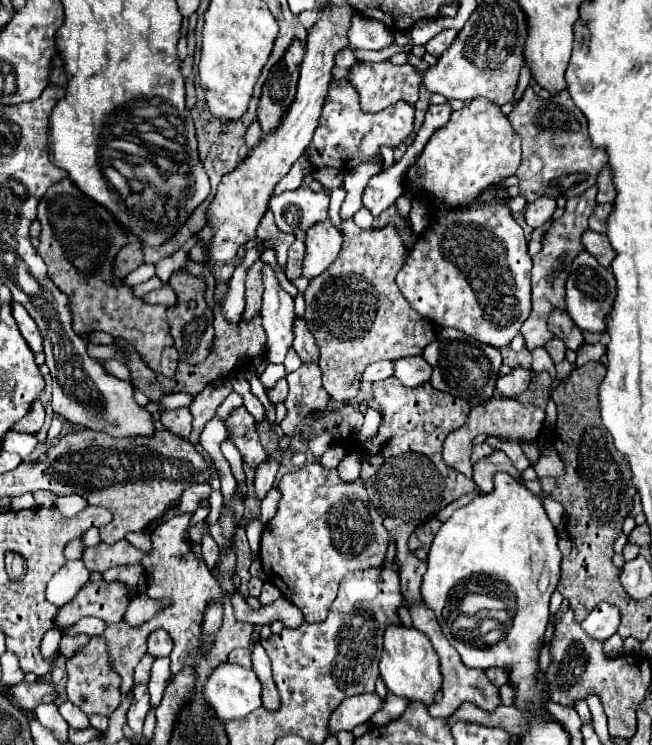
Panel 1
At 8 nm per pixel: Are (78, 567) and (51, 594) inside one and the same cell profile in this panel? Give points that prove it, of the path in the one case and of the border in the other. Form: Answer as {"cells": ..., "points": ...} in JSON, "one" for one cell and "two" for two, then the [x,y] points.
{"cells":"one","points":[[65,582]]}

